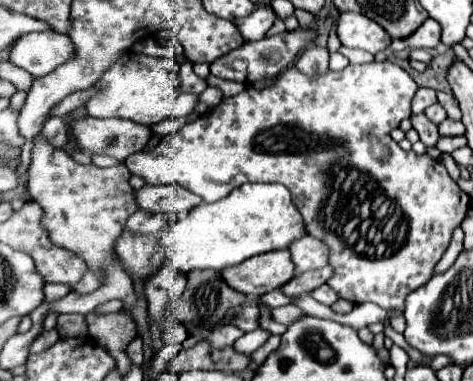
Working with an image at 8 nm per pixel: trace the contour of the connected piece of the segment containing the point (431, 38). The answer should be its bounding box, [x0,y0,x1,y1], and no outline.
[387,17,441,53]

